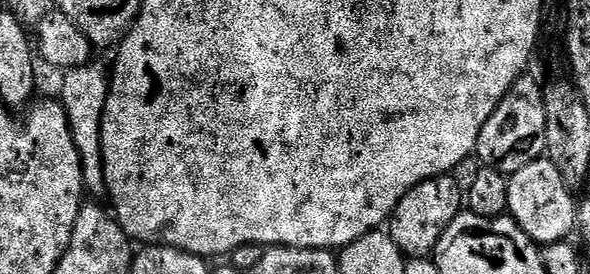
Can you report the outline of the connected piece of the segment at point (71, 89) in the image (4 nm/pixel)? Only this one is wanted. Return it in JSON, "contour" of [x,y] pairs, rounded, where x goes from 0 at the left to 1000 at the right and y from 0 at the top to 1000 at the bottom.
{"contour":[[[154,219],[142,241],[114,259],[107,274],[108,318],[98,343],[98,369],[108,383],[115,427],[115,464],[125,496],[125,526],[139,584],[142,631],[142,690],[158,726],[176,730],[185,719],[176,624],[176,573],[173,569],[173,453],[180,409],[180,365],[186,350],[186,255],[166,219]]]}

